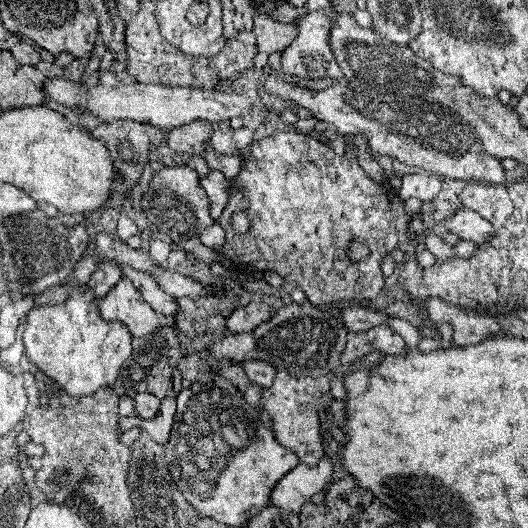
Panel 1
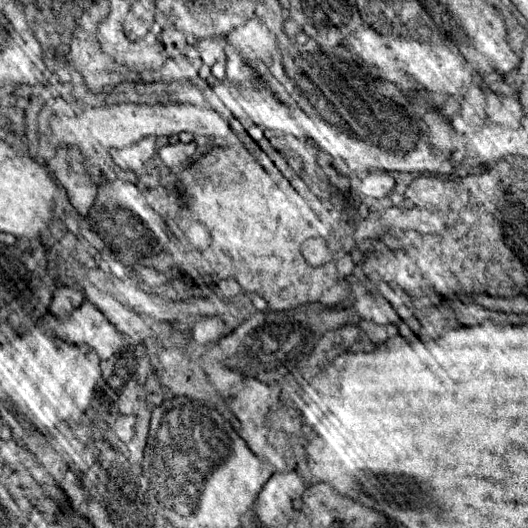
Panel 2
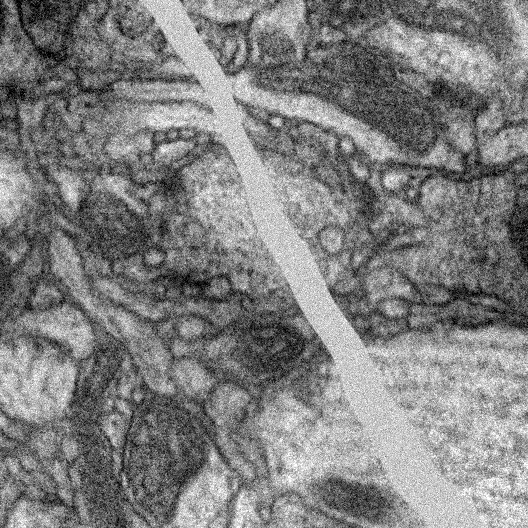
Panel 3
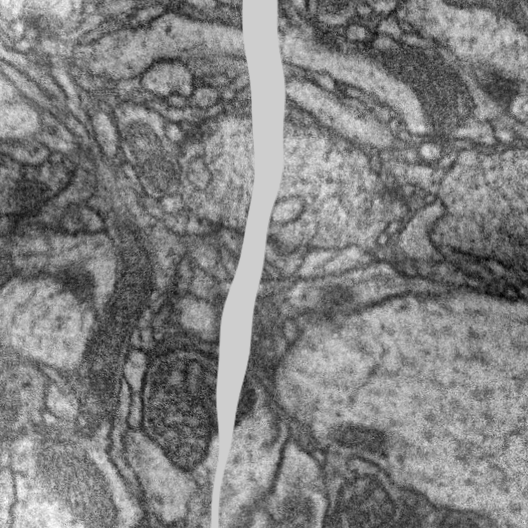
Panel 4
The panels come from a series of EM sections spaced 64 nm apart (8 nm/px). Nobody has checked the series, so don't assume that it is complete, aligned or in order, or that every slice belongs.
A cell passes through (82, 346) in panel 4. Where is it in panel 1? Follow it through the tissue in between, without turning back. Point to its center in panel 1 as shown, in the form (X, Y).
(70, 344)

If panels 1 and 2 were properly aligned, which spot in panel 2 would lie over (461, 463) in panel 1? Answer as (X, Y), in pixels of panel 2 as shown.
(439, 456)

